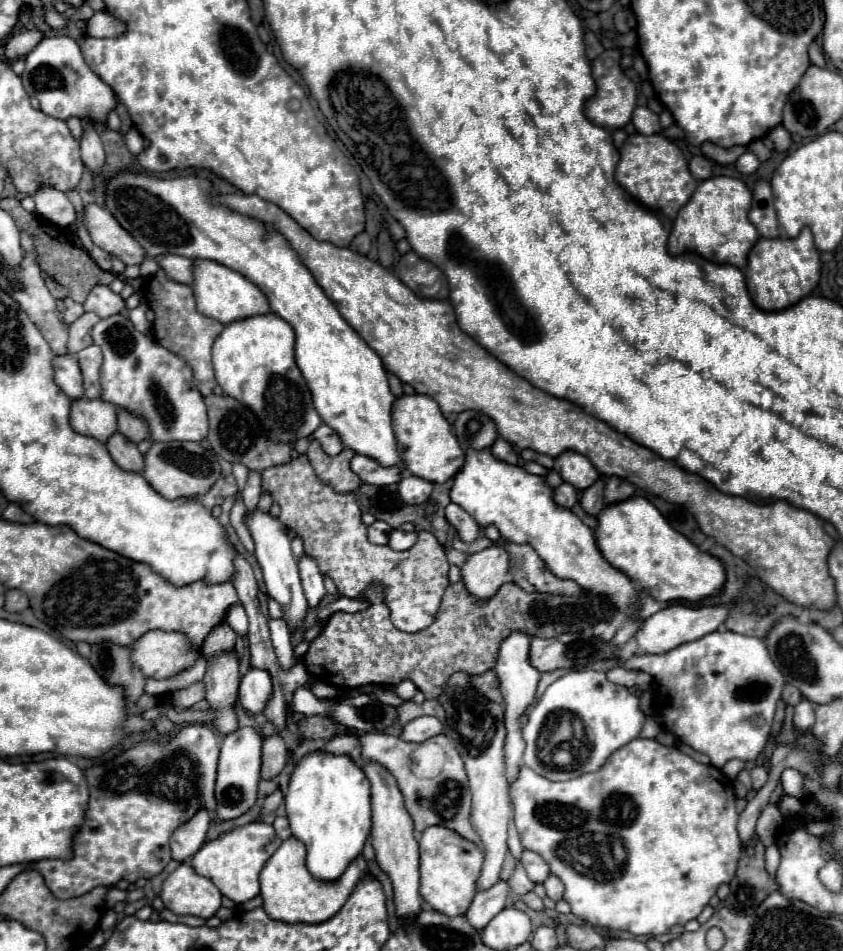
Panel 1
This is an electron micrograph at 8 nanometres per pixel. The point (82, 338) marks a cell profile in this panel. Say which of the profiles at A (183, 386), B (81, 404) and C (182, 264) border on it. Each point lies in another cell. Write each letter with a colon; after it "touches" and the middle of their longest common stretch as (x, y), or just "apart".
A: touches (92, 328)
B: apart
C: apart

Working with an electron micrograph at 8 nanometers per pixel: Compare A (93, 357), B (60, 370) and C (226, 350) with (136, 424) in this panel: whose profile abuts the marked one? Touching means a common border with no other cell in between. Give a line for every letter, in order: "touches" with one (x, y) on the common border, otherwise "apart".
A: apart
B: apart
C: apart

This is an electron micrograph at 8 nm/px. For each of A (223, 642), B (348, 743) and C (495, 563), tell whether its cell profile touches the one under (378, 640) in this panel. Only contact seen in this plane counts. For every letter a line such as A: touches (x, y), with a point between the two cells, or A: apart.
A: apart
B: apart
C: touches (478, 596)

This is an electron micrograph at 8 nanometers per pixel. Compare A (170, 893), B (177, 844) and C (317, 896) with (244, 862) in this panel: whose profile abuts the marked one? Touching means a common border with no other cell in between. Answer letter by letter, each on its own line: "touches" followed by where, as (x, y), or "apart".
A: touches (206, 877)
B: touches (198, 850)
C: touches (263, 867)

